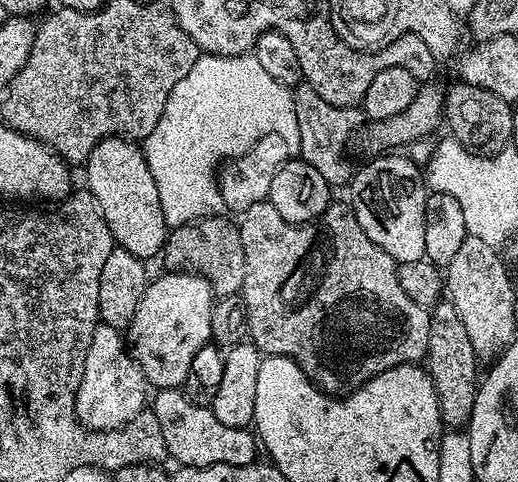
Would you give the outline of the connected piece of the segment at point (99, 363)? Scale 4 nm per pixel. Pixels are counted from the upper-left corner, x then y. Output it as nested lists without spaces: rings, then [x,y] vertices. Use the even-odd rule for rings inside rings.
[[[100,322],[90,329],[84,374],[72,396],[73,415],[92,432],[115,432],[139,416],[147,404],[148,381],[137,360],[129,352],[127,337],[119,329]]]

